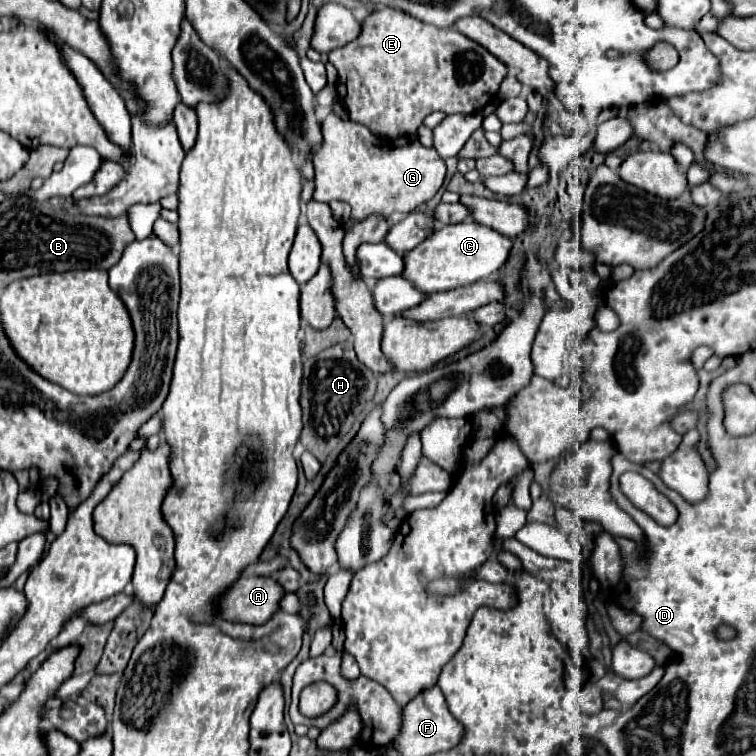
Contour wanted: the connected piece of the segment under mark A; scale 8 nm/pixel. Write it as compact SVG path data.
M242 576L222 598L220 616L246 624L262 625L278 610L284 588L270 576Z

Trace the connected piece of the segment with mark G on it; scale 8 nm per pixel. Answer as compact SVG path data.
M334 112L322 122L322 146L314 154L316 202L344 200L352 206L346 230L372 214L390 222L392 214L410 214L428 202L446 178L446 164L434 148L420 144L416 136L378 138L366 126L342 120Z

